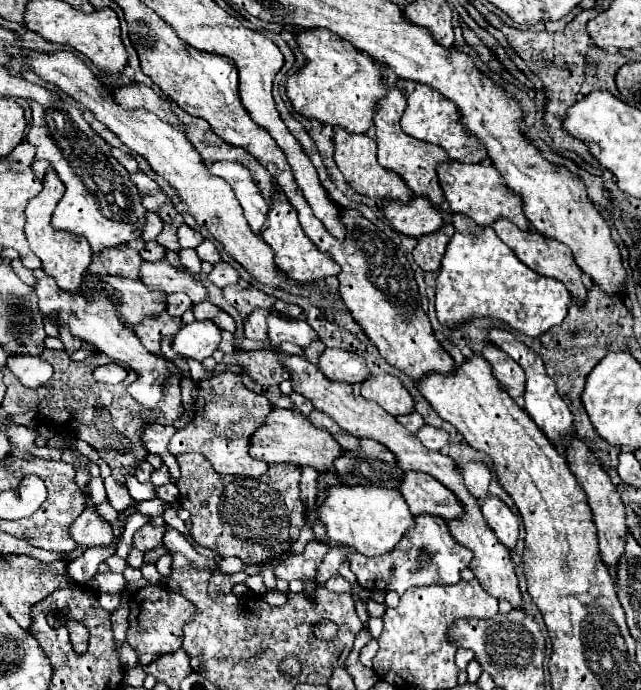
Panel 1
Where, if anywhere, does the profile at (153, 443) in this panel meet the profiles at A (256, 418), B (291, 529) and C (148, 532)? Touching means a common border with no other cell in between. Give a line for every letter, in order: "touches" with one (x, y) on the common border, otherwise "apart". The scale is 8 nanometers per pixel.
A: touches (168, 444)
B: touches (179, 470)
C: apart

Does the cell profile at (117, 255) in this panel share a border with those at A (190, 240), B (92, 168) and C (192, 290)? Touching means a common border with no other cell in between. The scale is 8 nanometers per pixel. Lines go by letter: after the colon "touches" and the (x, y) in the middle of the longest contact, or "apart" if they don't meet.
A: apart
B: touches (113, 245)
C: touches (139, 269)

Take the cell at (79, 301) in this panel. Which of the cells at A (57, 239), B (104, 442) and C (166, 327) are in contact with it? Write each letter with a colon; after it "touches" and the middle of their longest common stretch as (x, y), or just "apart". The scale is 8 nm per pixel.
A: touches (60, 287)
B: touches (159, 401)
C: touches (140, 341)

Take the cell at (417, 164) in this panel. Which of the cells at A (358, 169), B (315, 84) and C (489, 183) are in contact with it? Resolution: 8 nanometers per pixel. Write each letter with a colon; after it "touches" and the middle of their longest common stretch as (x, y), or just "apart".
A: touches (390, 170)
B: touches (377, 105)
C: touches (438, 179)

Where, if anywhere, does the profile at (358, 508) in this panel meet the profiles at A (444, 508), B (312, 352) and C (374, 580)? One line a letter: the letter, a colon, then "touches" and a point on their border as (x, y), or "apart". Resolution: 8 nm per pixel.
A: touches (405, 502)
B: apart
C: touches (389, 551)

